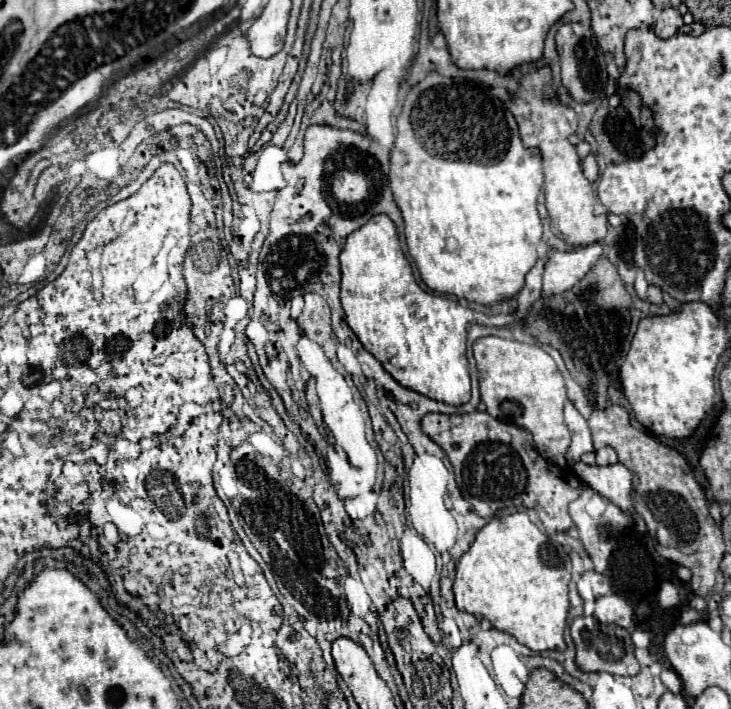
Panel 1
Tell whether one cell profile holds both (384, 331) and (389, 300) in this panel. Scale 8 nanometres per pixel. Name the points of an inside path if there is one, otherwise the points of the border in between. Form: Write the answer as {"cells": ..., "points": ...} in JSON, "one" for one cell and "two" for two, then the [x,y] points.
{"cells":"one","points":[[387,330]]}

